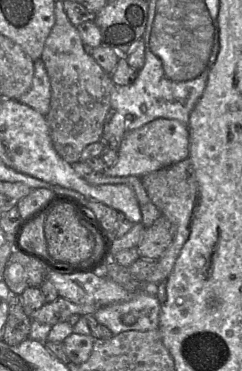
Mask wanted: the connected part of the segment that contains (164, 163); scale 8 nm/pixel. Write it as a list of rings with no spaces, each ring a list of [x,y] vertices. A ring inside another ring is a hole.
[[[157,118],[138,129],[125,132],[118,149],[118,160],[102,174],[115,177],[142,177],[188,158],[189,146],[188,125],[176,119]]]

